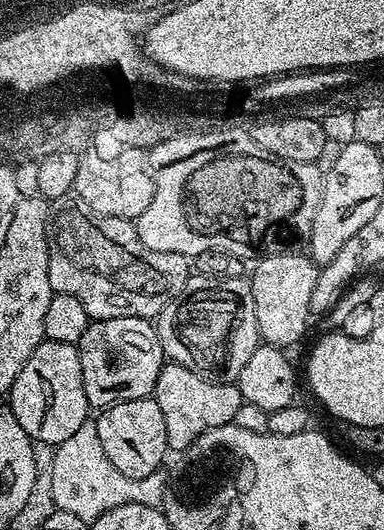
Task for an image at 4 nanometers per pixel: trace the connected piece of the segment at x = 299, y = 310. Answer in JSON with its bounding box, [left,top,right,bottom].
[248,251,318,349]

